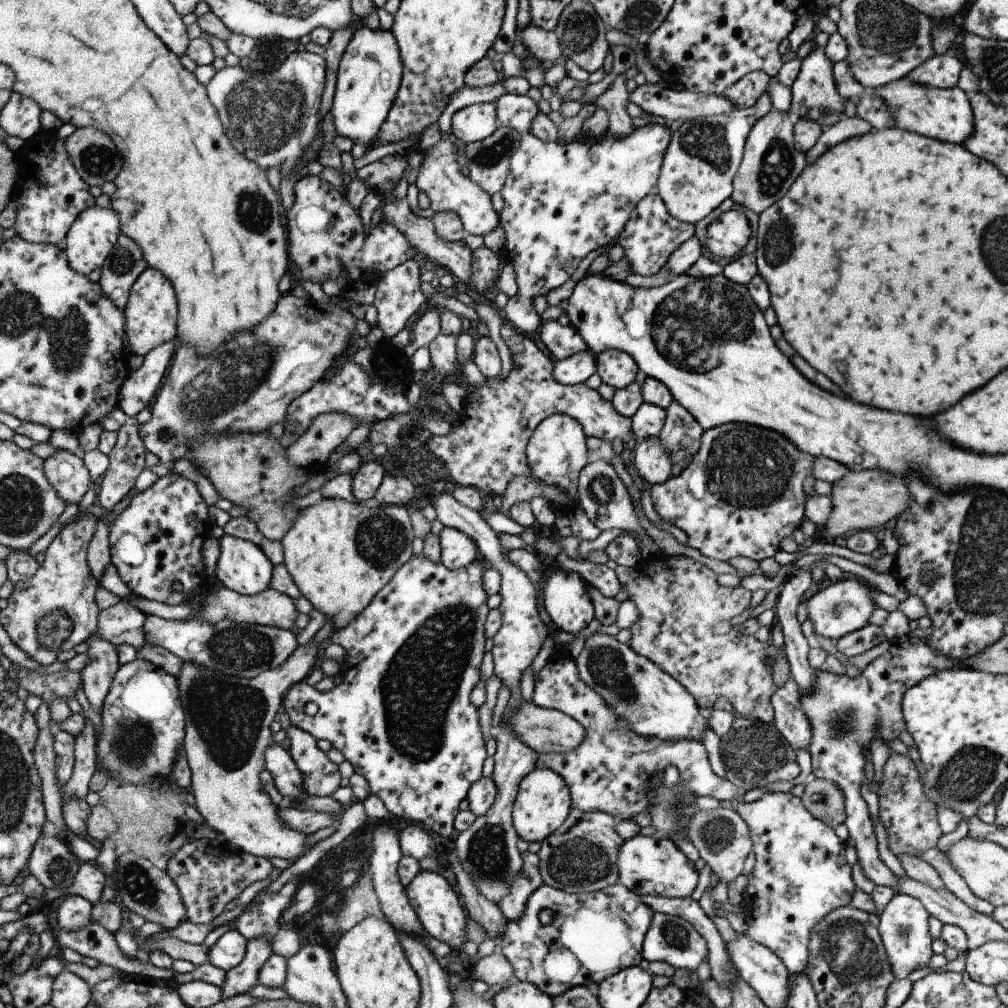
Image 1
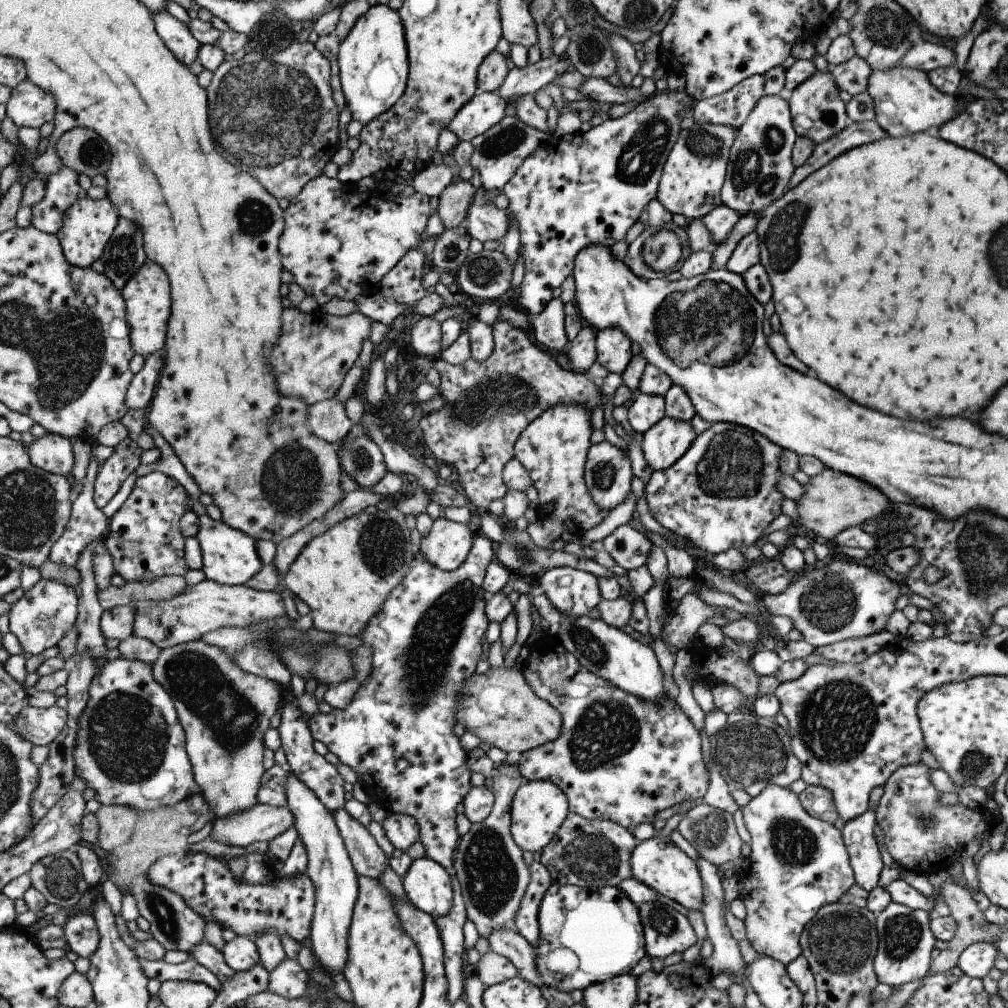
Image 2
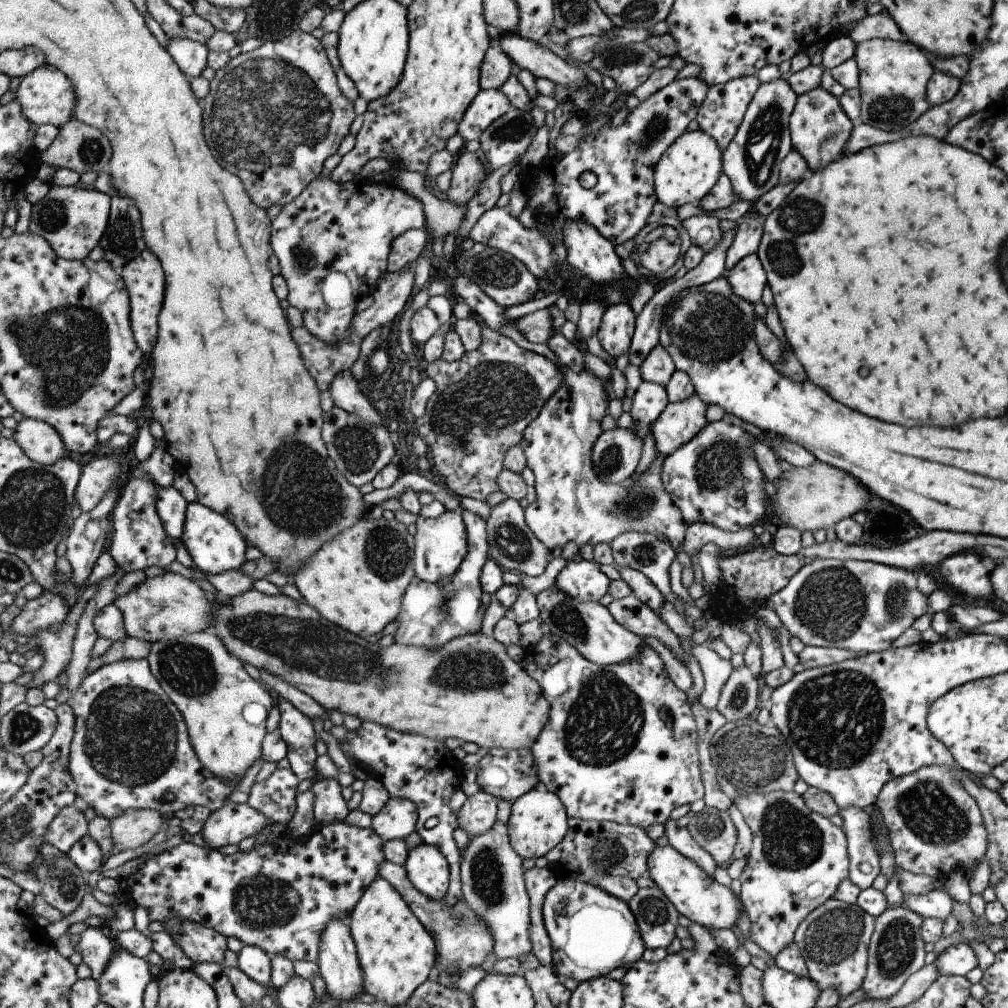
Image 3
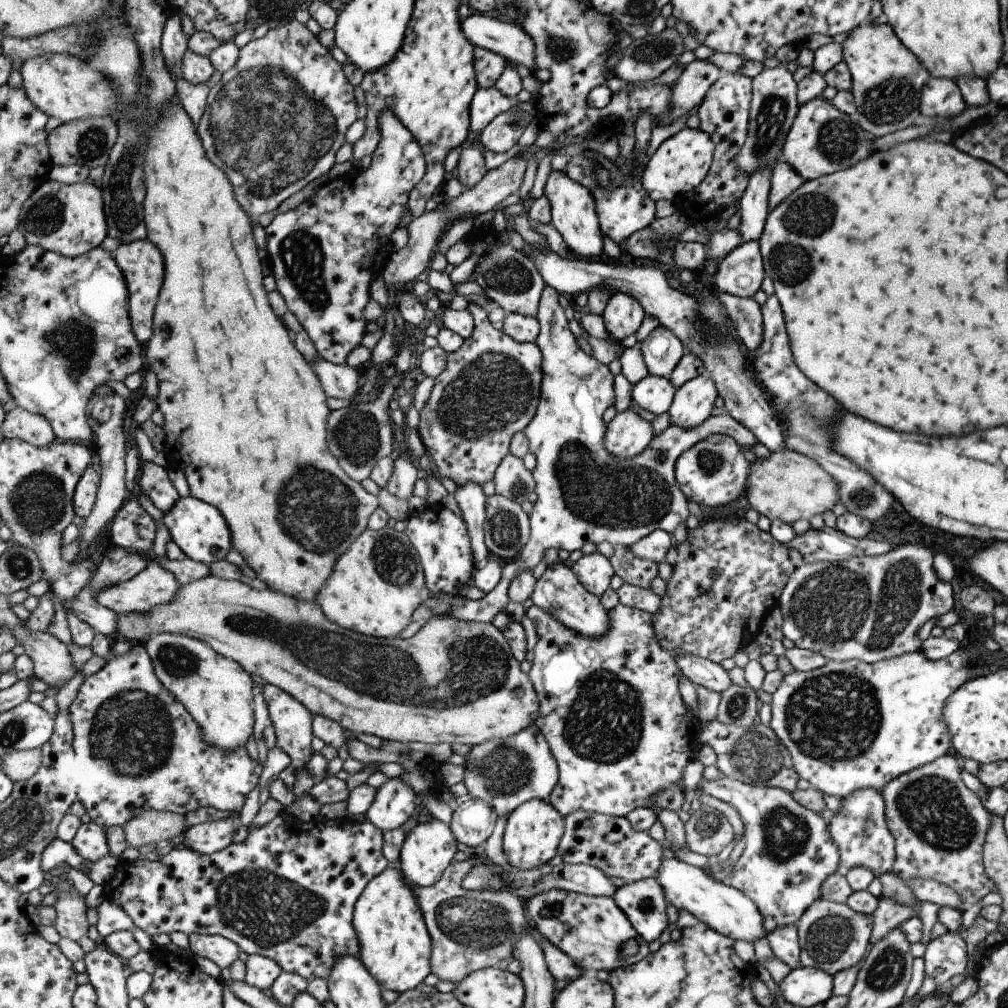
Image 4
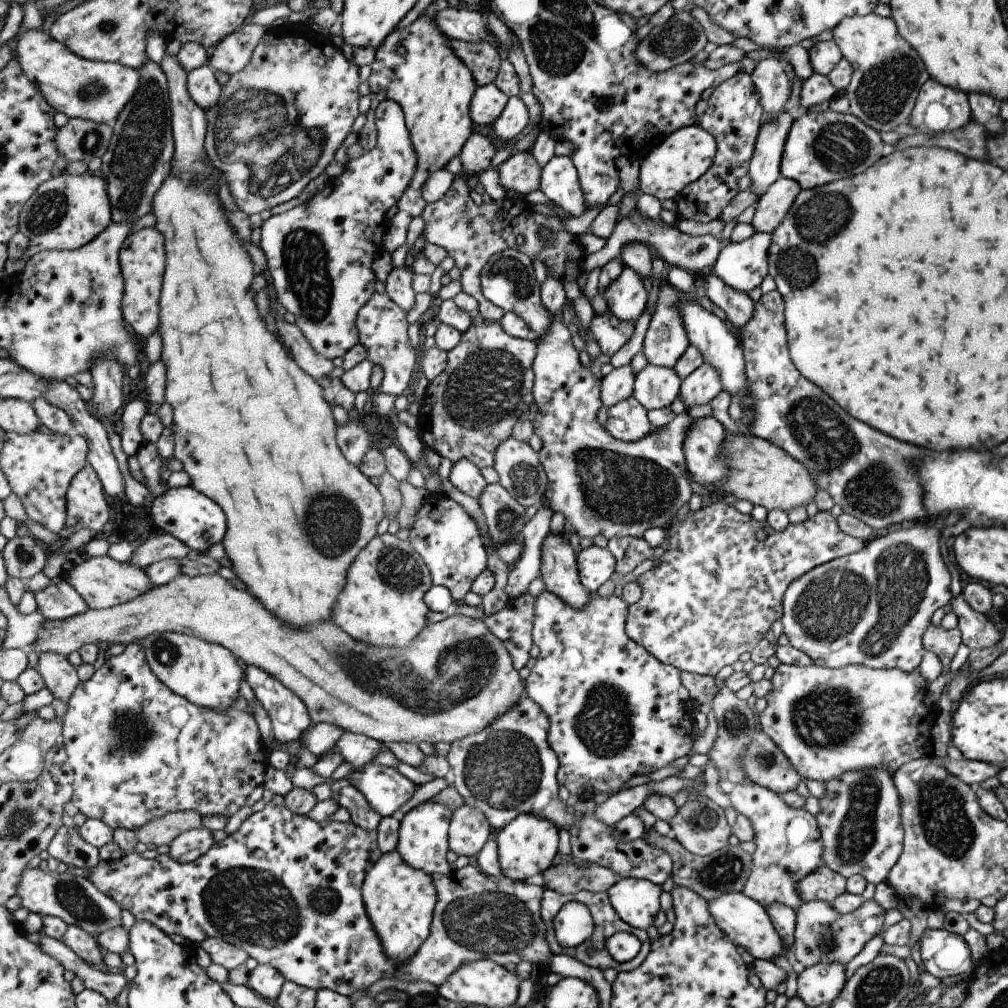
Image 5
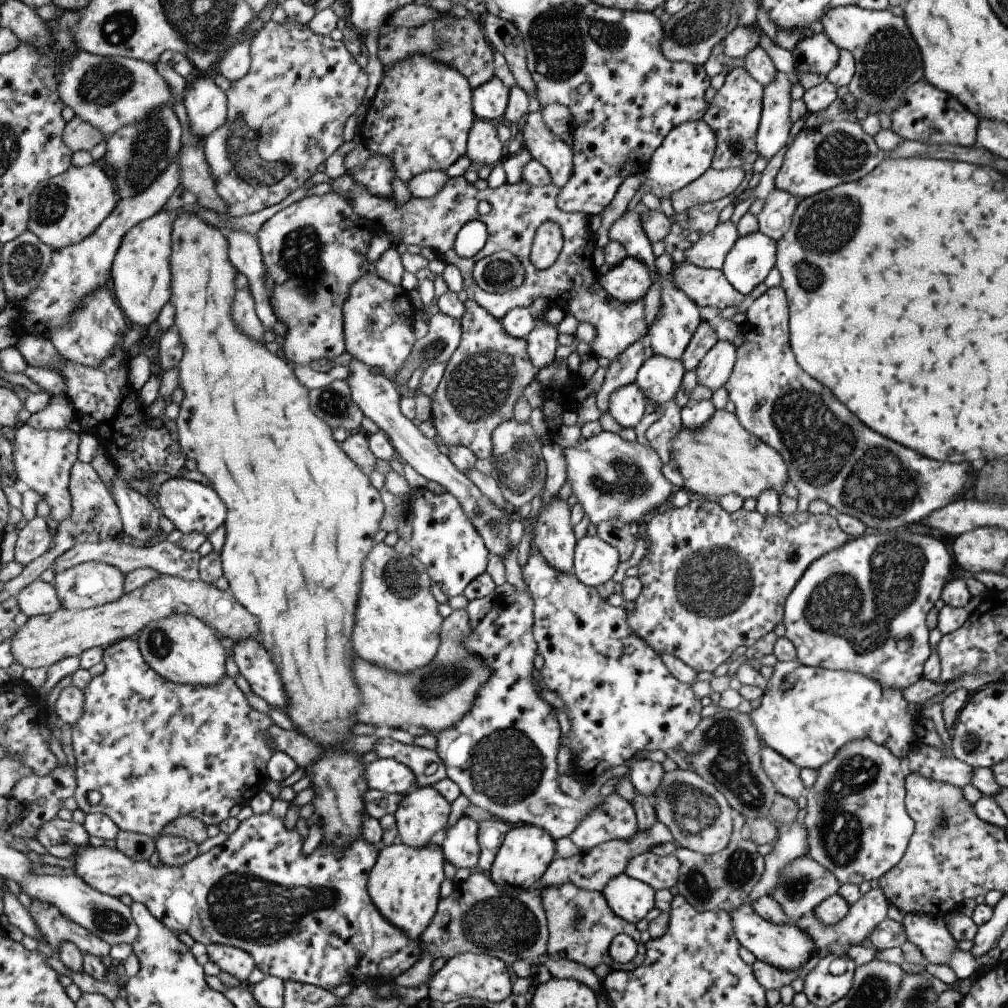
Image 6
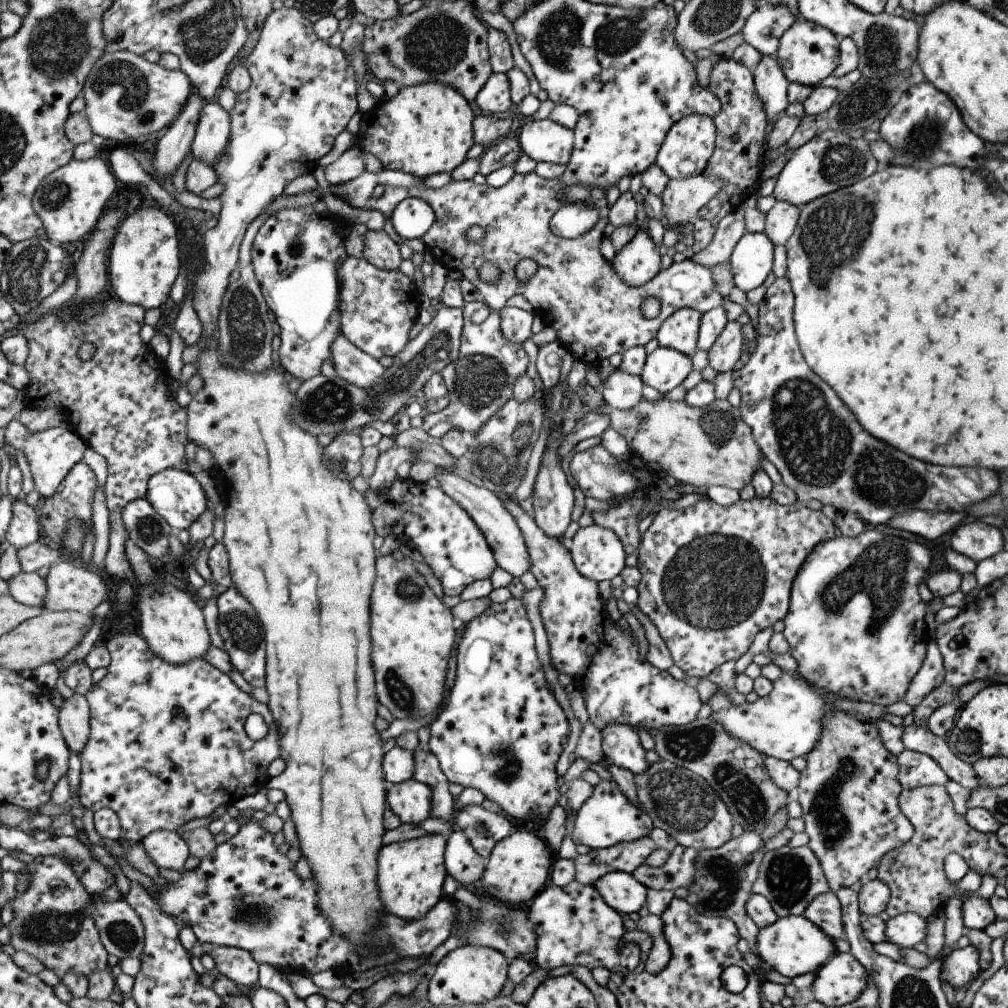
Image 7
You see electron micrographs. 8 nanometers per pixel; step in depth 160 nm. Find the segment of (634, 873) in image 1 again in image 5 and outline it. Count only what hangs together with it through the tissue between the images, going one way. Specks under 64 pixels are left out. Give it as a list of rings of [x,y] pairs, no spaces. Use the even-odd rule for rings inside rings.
[[[730,892],[708,902],[708,909],[719,930],[737,947],[744,948],[754,959],[772,960],[786,952],[786,946],[772,927],[765,909],[742,892]]]

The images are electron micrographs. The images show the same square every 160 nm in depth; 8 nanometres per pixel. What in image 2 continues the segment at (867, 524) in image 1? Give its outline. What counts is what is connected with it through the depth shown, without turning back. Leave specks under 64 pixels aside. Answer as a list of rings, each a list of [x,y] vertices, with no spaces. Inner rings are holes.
[[[825,467],[821,474],[809,478],[802,486],[803,494],[796,502],[797,523],[805,530],[810,530],[817,539],[831,545],[832,539],[845,528],[860,526],[875,522],[877,517],[887,514],[885,496],[867,482],[862,482],[853,476],[842,474]]]

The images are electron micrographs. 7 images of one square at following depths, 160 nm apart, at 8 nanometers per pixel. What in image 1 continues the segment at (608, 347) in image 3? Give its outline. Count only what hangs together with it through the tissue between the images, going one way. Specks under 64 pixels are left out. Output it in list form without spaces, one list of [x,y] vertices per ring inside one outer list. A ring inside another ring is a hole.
[[[605,349],[595,355],[594,361],[599,378],[615,391],[633,381],[638,371],[635,361],[620,350]]]

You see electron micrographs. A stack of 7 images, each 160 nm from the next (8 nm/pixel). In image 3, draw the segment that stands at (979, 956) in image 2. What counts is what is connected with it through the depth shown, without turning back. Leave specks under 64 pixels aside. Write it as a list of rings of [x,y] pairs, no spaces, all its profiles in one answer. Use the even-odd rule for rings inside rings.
[[[959,942],[945,948],[933,964],[936,964],[937,974],[940,976],[964,976],[977,967],[977,958],[967,944]]]

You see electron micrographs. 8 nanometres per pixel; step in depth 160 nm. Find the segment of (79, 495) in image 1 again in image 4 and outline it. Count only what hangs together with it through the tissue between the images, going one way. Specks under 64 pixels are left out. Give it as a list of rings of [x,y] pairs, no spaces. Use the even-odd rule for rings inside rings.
[[[12,404],[1,426],[4,438],[22,438],[35,446],[44,447],[57,440],[49,419],[39,413],[31,412],[22,406]]]

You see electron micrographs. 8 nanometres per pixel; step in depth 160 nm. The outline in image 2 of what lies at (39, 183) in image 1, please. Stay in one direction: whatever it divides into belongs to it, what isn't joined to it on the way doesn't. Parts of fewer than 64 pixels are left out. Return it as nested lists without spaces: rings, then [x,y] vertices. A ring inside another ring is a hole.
[[[63,166],[59,173],[45,177],[47,180],[47,192],[45,198],[38,205],[31,208],[33,212],[31,226],[37,227],[46,233],[57,234],[59,232],[59,229],[64,224],[64,212],[67,212],[67,209],[74,205],[76,200],[85,198],[85,194],[87,194],[87,191],[83,190],[83,186],[79,184],[79,176],[77,174],[78,172]]]

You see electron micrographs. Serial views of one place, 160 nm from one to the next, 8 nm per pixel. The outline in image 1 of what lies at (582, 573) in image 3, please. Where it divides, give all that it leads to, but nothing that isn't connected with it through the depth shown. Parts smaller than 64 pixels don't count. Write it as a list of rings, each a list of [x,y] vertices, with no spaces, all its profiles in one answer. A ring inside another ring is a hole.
[[[555,569],[544,578],[544,608],[556,630],[571,634],[595,617],[586,581],[575,571]]]

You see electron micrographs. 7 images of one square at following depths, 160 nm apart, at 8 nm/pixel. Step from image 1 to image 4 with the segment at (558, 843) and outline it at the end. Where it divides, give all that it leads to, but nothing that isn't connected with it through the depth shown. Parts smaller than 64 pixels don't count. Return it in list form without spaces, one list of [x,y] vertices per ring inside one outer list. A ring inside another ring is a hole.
[[[574,810],[565,815],[564,836],[560,840],[560,853],[565,864],[586,864],[598,868],[606,877],[621,878],[625,883],[641,879],[655,879],[663,854],[660,843],[655,842],[646,832],[633,830],[625,817],[614,817],[593,811]]]

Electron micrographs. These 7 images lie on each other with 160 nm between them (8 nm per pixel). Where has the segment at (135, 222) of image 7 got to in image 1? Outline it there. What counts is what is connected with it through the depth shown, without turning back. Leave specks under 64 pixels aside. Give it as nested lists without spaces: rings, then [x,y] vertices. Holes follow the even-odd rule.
[[[153,267],[145,269],[133,285],[124,310],[127,318],[126,340],[129,341],[131,354],[145,357],[158,346],[177,339],[177,308],[176,289],[168,275]]]

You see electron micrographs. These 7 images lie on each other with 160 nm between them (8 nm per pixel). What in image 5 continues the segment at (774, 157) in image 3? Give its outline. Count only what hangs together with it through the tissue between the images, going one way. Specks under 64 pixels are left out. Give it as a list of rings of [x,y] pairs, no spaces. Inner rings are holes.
[[[774,57],[763,58],[756,62],[750,73],[762,108],[761,123],[784,110],[790,95],[790,83],[783,71],[784,63]]]

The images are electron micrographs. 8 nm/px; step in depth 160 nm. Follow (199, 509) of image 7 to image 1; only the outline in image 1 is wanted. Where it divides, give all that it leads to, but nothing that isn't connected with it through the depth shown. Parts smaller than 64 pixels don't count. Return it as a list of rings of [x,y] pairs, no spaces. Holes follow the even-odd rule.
[[[225,533],[217,538],[220,549],[217,571],[215,576],[225,587],[236,590],[238,593],[254,595],[271,587],[276,566],[271,562],[266,552],[255,543]]]

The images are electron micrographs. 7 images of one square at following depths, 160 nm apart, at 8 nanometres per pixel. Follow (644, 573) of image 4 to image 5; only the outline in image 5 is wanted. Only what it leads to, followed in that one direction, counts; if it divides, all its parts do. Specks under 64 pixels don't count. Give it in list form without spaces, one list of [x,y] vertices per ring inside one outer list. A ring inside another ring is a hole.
[[[609,537],[607,550],[613,555],[614,570],[620,577],[626,572],[637,572],[644,560],[652,560],[652,548],[641,538],[637,537]]]

